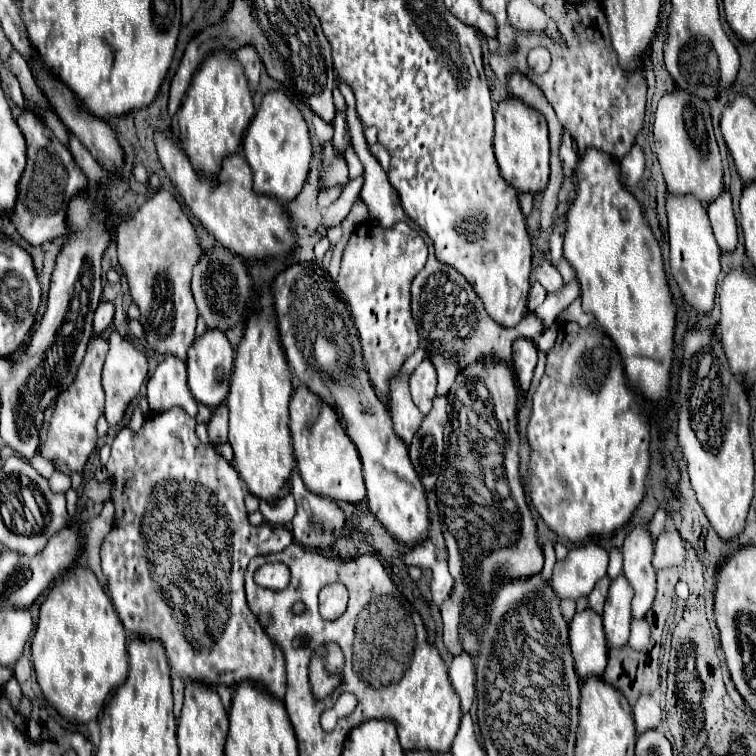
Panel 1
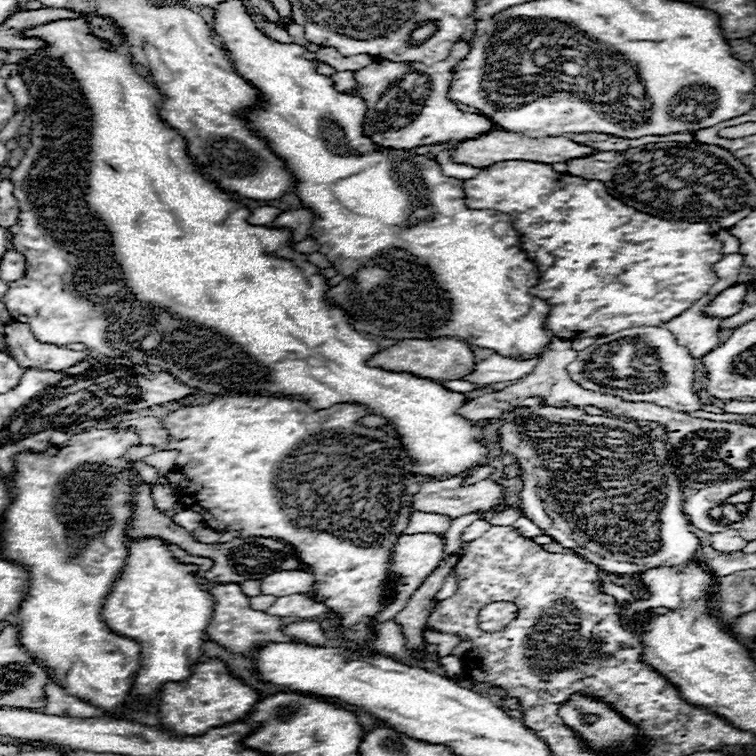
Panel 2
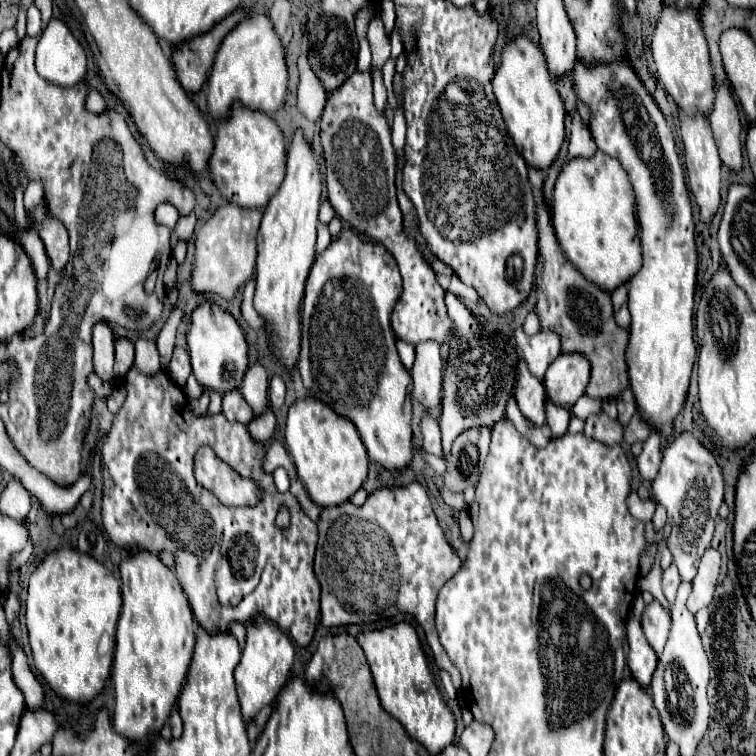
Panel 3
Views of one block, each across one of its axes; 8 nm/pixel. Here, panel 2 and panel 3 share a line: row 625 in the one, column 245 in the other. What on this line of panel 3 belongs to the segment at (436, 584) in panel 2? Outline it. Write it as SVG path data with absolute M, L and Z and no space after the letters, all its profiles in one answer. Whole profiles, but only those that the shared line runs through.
M232 390L224 394L222 400L222 412L228 418L228 422L240 422L240 424L250 424L250 420L254 418L254 410L250 408L250 404L244 400L244 396L240 394L240 390Z

